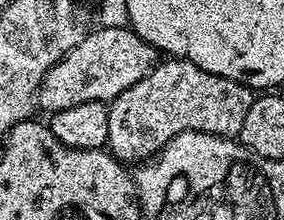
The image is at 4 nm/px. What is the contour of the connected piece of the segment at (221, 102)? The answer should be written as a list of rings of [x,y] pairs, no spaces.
[[[164,58],[155,64],[147,76],[141,77],[137,85],[129,85],[125,93],[111,100],[107,109],[109,127],[106,150],[124,164],[135,165],[159,154],[160,149],[170,139],[186,131],[200,131],[224,137],[238,136],[241,124],[249,114],[249,105],[253,105],[255,96],[256,92],[252,88],[237,81],[229,81],[229,77],[217,77],[217,73],[205,73],[205,69],[184,59]]]

